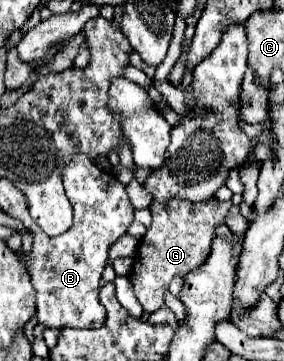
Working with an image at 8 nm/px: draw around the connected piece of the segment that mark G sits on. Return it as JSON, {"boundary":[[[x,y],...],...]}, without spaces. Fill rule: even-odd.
{"boundary":[[[217,198],[197,204],[187,200],[169,200],[165,204],[151,204],[149,208],[153,214],[153,224],[139,240],[139,248],[133,258],[131,284],[143,310],[153,314],[165,306],[165,292],[169,290],[169,282],[175,276],[185,278],[207,260],[215,238],[215,228],[225,222],[231,202],[221,202]]]}

